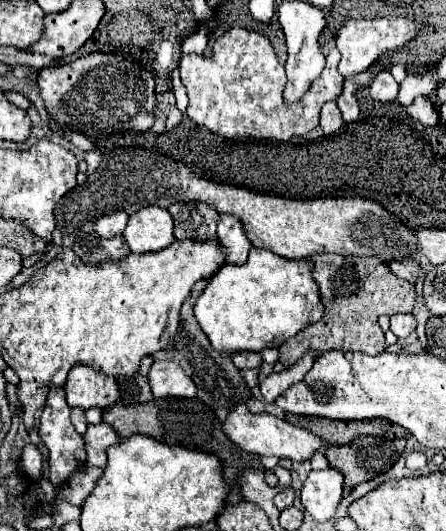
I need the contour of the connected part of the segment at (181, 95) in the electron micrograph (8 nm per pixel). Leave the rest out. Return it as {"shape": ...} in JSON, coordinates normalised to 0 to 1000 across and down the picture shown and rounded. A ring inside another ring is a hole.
{"shape":[[[395,126],[386,136],[388,143],[388,173],[392,177],[399,205],[408,211],[413,220],[419,220],[417,207],[422,202],[422,183],[417,169],[406,154],[401,128]]]}

